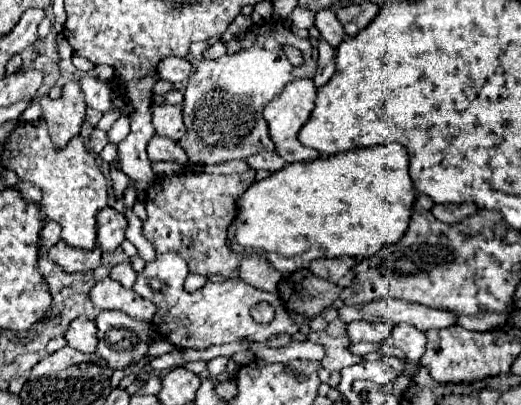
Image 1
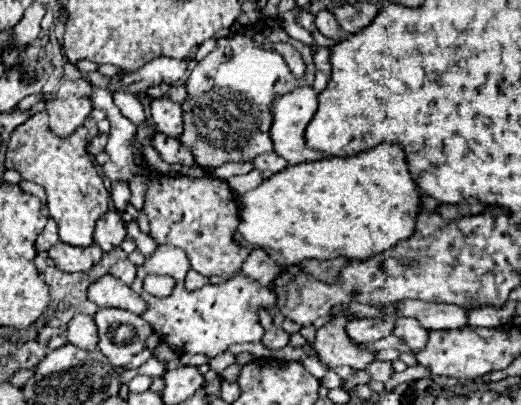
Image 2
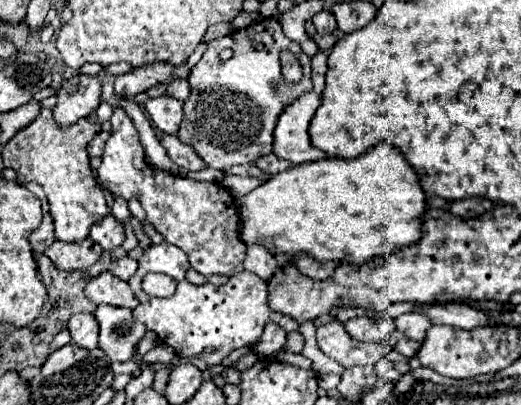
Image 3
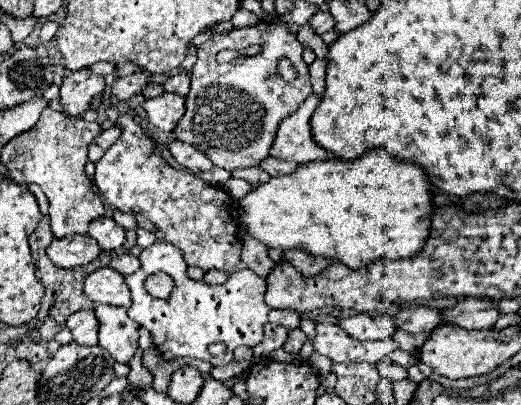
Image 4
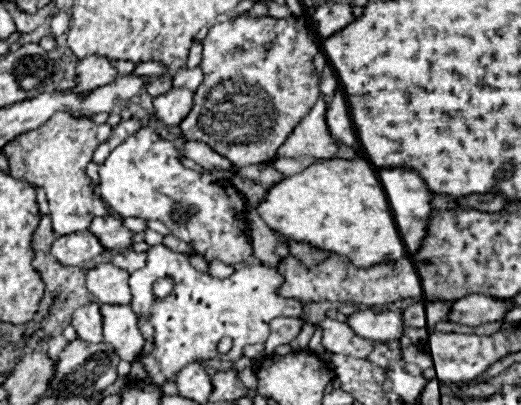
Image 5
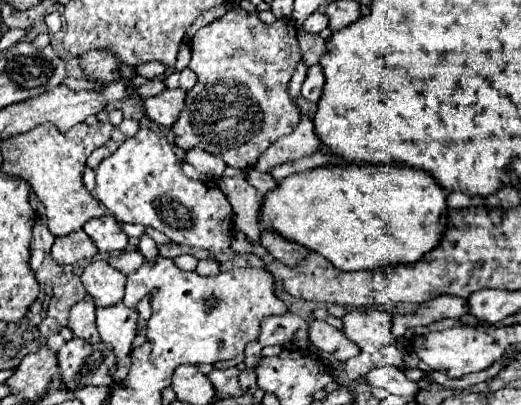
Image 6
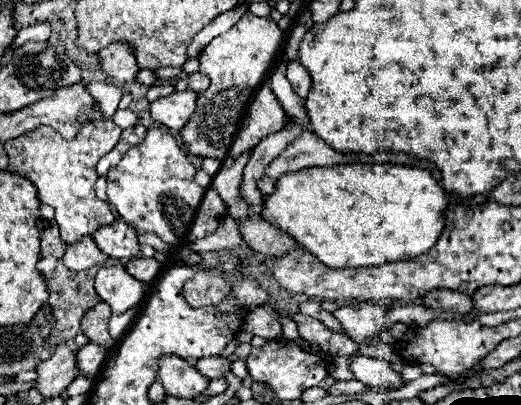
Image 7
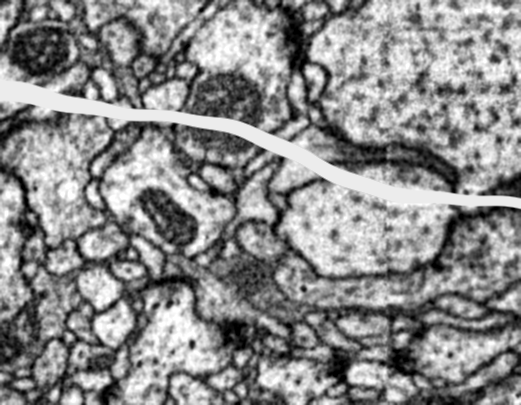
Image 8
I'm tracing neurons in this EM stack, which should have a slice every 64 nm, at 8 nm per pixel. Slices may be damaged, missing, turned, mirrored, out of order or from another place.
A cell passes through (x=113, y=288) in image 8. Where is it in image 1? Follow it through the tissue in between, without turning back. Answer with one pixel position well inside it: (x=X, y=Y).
(x=109, y=295)

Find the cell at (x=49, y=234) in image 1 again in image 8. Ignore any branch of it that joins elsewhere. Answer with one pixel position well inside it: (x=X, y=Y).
(x=35, y=250)

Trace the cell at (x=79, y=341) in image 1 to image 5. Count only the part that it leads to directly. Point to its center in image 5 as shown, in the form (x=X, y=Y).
(x=86, y=319)

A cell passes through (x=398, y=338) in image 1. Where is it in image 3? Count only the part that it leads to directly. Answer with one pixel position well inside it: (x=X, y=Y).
(x=415, y=324)

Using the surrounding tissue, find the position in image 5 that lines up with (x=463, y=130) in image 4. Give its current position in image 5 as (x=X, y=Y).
(x=457, y=132)

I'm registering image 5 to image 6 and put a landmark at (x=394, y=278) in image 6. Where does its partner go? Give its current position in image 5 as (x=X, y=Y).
(x=405, y=274)

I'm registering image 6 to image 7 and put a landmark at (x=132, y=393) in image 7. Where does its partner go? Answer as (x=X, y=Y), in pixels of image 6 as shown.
(x=146, y=401)

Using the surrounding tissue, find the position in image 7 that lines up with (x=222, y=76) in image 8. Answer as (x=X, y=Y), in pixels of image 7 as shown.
(x=234, y=88)

